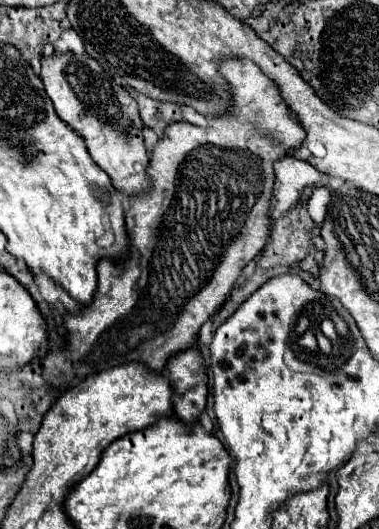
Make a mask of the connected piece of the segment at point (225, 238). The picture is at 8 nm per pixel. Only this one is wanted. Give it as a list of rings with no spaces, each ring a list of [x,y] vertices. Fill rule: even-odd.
[[[228,59],[222,63],[220,71],[232,85],[232,113],[224,119],[210,119],[204,127],[186,121],[166,127],[148,165],[152,191],[148,195],[132,197],[132,207],[126,213],[130,259],[126,263],[106,259],[98,263],[98,289],[94,301],[78,315],[68,313],[64,317],[70,353],[48,353],[42,359],[44,379],[48,383],[62,387],[64,383],[68,385],[68,381],[78,381],[128,361],[142,361],[154,371],[162,371],[170,355],[192,347],[202,323],[224,303],[236,277],[264,247],[268,239],[268,209],[274,185],[272,163],[304,141],[304,129],[286,107],[276,83],[252,61]]]

